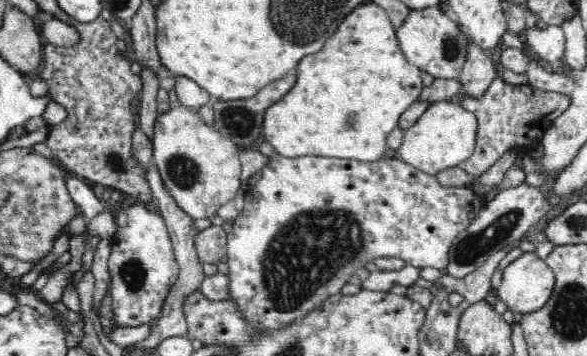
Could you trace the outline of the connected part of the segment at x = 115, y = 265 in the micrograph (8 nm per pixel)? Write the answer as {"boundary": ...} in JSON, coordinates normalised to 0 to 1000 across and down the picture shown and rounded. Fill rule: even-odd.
{"boundary":[[[244,579],[210,587],[201,635],[216,652],[216,674],[203,691],[189,691],[186,775],[193,775],[193,876],[206,919],[250,910],[274,882],[279,843],[302,787],[305,744],[293,680],[273,598],[249,590]]]}

